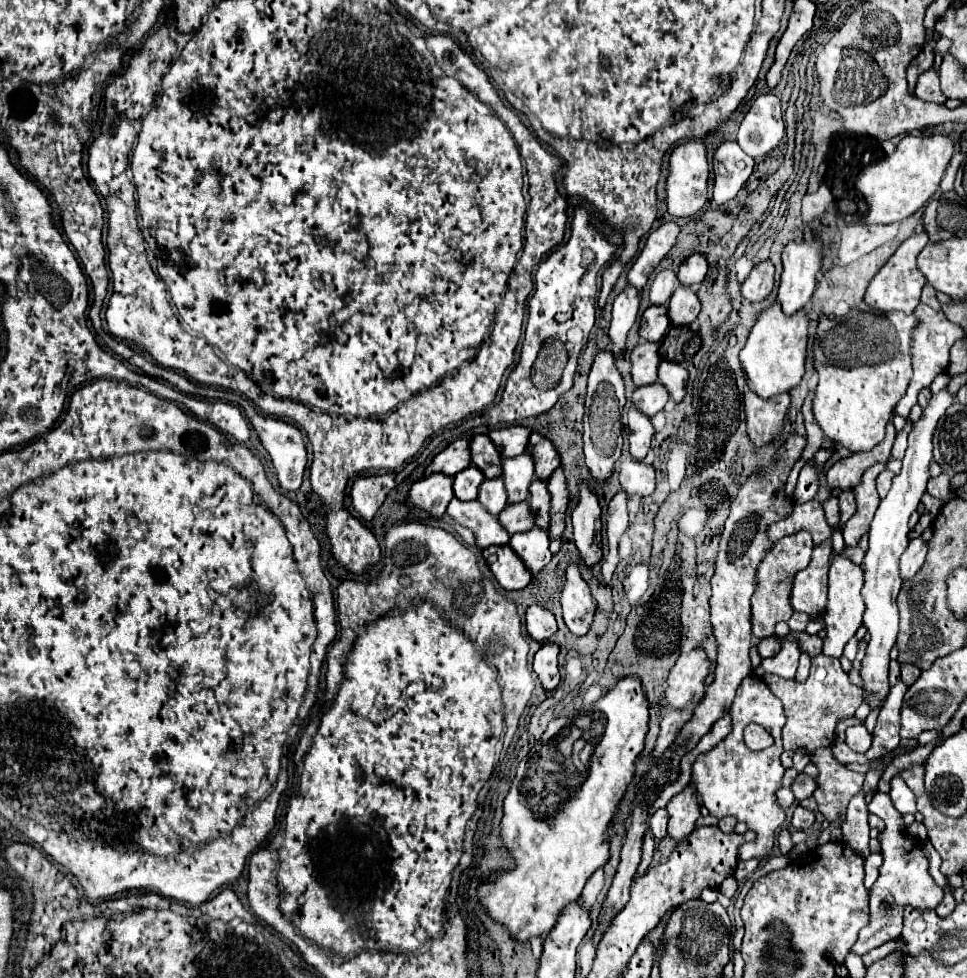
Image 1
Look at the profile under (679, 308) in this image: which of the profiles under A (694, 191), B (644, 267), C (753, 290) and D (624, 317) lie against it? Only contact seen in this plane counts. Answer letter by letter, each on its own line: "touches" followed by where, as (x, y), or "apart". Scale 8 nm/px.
A: apart
B: apart
C: apart
D: apart

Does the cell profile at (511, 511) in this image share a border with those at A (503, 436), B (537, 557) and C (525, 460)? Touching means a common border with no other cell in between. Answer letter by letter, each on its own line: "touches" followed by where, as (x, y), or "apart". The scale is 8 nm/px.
A: apart
B: touches (523, 531)
C: touches (519, 501)

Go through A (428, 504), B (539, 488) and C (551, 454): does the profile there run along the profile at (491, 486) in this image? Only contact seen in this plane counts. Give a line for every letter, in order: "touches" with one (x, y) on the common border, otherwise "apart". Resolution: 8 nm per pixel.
A: apart
B: apart
C: apart

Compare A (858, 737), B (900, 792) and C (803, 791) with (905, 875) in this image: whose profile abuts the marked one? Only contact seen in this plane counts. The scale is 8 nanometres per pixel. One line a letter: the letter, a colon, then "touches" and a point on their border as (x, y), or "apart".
A: apart
B: touches (893, 804)
C: apart

